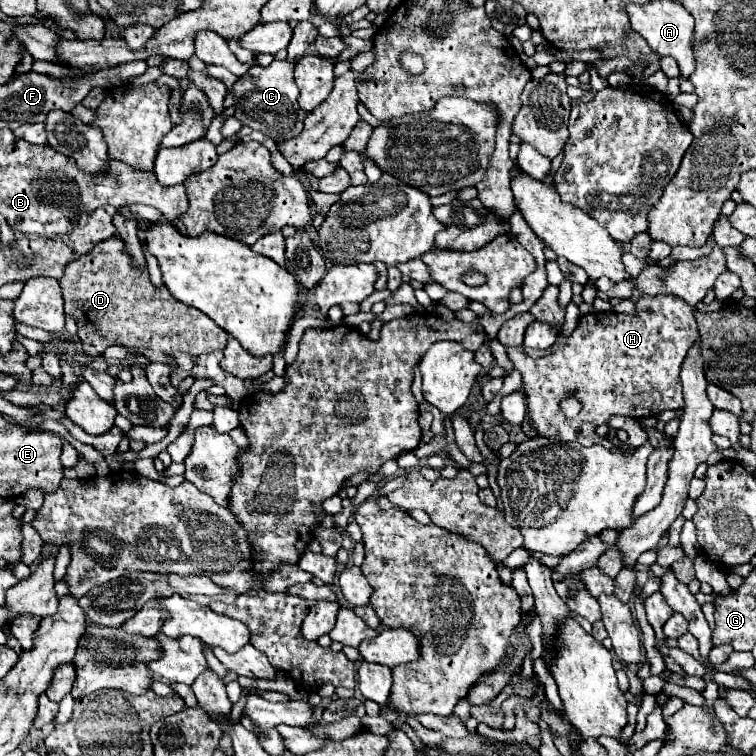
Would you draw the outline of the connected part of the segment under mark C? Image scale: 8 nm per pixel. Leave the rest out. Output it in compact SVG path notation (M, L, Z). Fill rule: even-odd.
M273 60L269 66L251 66L245 76L233 86L235 94L235 116L241 124L251 126L251 130L261 130L265 136L281 142L295 138L301 132L301 124L307 118L307 112L297 106L299 88L293 80L293 62Z

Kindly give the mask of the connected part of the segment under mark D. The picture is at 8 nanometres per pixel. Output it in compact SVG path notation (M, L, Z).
M107 238L83 258L71 262L59 284L63 288L65 312L77 320L77 336L83 342L85 354L103 354L111 344L151 348L165 354L179 350L193 356L223 350L227 346L225 330L207 314L183 306L167 288L155 288L149 282L149 274L139 274L139 270L131 266L121 238Z

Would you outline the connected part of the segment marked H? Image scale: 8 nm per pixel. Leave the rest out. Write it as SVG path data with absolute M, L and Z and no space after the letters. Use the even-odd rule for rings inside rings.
M671 294L643 296L635 304L635 316L615 314L615 312L591 312L579 318L577 328L567 340L565 348L543 356L531 358L523 352L523 346L507 346L507 356L513 366L523 374L523 386L527 392L527 416L531 428L541 436L559 438L561 442L579 442L581 446L591 446L593 442L605 442L595 434L595 426L605 424L611 414L623 414L631 418L659 416L665 410L675 410L683 406L679 368L681 362L697 338L697 322L693 308ZM567 392L575 392L583 402L583 410L577 418L563 418L559 414L559 402Z

